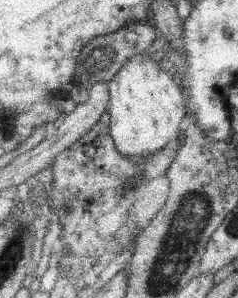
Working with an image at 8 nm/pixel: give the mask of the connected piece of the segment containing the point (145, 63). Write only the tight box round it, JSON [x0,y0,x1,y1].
[108,55,187,162]

